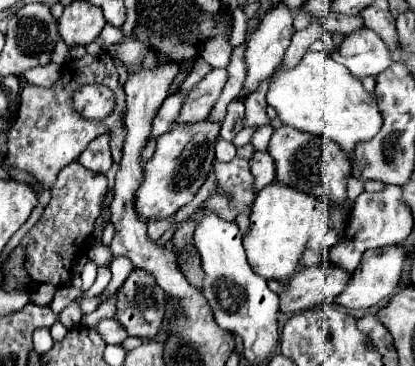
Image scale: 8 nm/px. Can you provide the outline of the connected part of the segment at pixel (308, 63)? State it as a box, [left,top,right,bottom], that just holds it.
[267,50,383,156]

